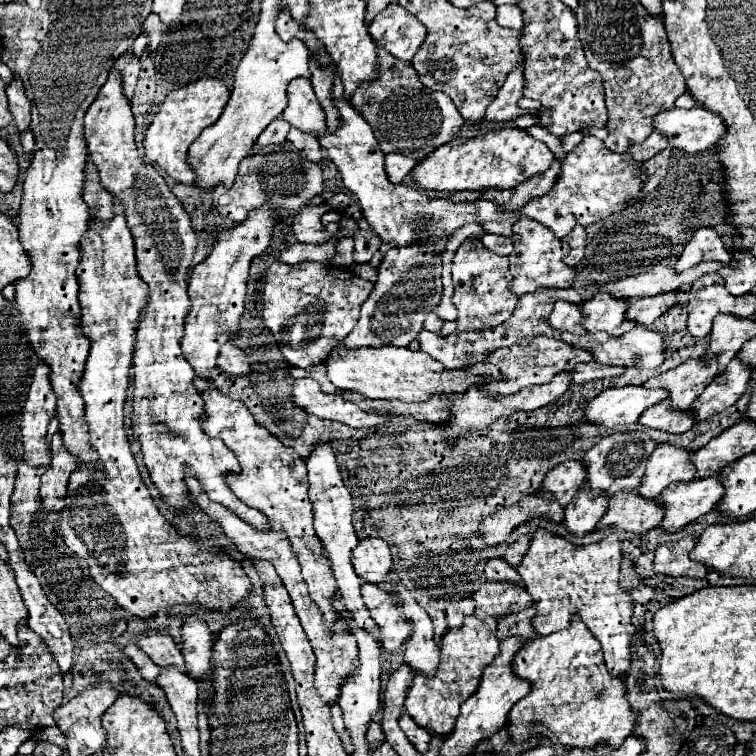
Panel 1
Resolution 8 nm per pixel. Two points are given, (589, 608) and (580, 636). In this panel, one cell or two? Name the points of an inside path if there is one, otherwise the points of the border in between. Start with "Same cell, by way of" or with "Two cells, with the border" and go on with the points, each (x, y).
Two cells, with the border (541, 635), (546, 636), (568, 628), (570, 619), (574, 615), (578, 615), (593, 633), (593, 636), (601, 643), (606, 667)

